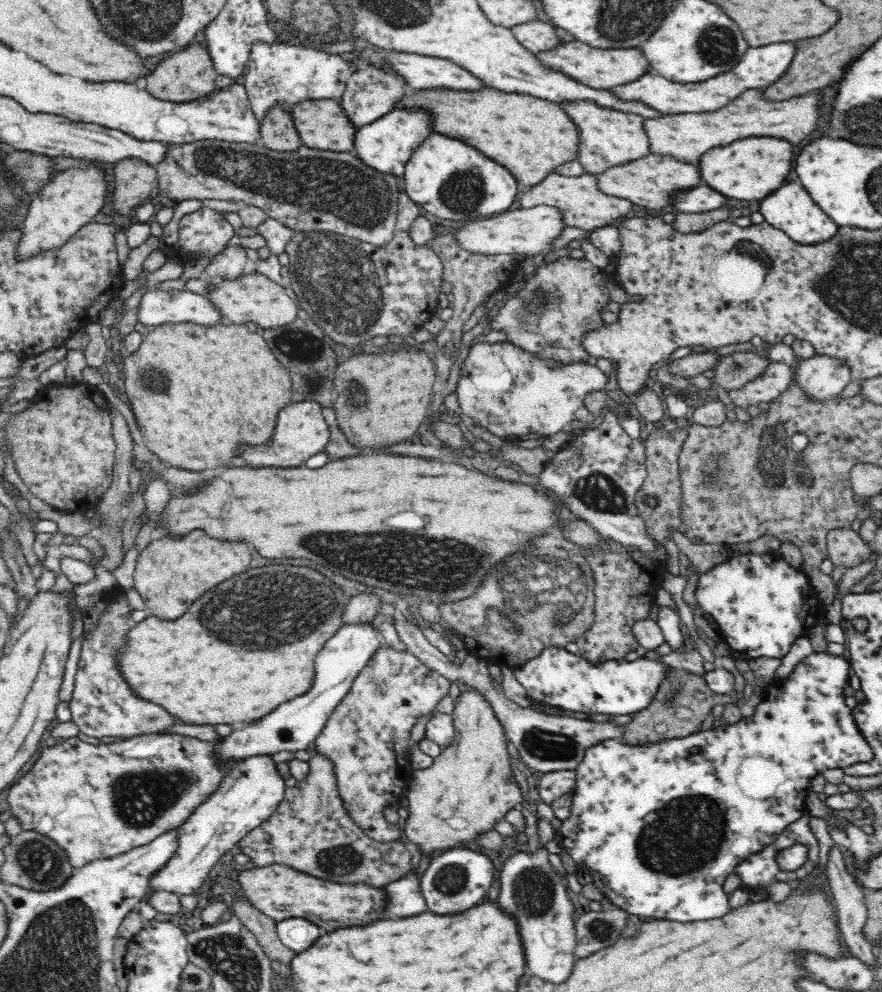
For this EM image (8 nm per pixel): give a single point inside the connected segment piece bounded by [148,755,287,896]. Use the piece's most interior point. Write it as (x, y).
(250, 792)

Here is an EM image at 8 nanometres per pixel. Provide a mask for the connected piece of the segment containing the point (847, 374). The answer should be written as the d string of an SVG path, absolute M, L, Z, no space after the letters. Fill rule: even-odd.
M816 354L802 360L797 367L800 387L816 399L828 399L842 392L852 378L852 367L846 359Z

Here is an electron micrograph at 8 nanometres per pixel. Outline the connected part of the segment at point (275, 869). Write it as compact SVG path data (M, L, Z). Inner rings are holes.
M272 864L264 867L240 868L238 885L244 888L242 895L256 909L276 923L287 918L305 918L326 930L346 926L366 926L378 920L386 920L386 908L390 906L390 894L384 887L366 882L336 882L316 878L291 866Z

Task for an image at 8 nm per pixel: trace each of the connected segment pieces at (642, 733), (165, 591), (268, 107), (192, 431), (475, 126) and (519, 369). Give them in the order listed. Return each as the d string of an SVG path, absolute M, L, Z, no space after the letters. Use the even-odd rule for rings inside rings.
M667 665L665 675L659 680L658 690L653 699L646 705L646 708L632 713L632 720L621 725L621 735L616 738L626 746L644 746L644 744L654 744L656 742L668 740L670 738L682 738L685 735L692 734L702 730L702 724L705 718L710 714L710 709L715 704L736 703L738 696L736 690L724 695L718 695L708 686L704 677L698 674L692 674L684 668L674 668ZM680 710L688 712L686 718L680 716Z
M192 530L184 536L162 536L160 540L150 542L142 554L140 554L136 569L134 570L134 589L143 598L146 609L151 615L157 618L178 618L192 602L194 602L200 594L204 594L206 590L214 588L216 584L228 580L234 574L240 574L248 568L250 564L250 554L248 554L248 542L244 540L220 540L220 538L212 538L208 536L204 530Z
M288 34L284 40L254 41L240 81L248 93L253 118L261 126L268 113L277 107L324 98L338 101L350 78L350 66L340 55L310 48L309 40Z
M224 319L213 325L188 321L160 323L155 326L152 332L144 335L138 350L124 354L120 359L120 366L124 366L122 372L124 376L124 398L128 398L128 404L134 412L146 448L150 448L154 454L158 454L162 460L170 462L172 466L186 468L186 470L206 470L206 468L216 468L216 466L228 462L228 458L232 458L232 446L240 440L246 440L250 444L264 442L264 438L268 438L268 434L272 434L272 430L274 430L276 414L293 400L292 384L288 382L286 368L270 352L264 338L258 332L248 330L247 323L232 323Z
M482 86L478 90L450 90L450 88L424 88L414 90L412 94L404 94L396 108L402 110L420 110L428 114L432 120L432 132L438 132L446 138L462 140L464 144L476 148L486 158L504 166L520 183L534 186L550 171L566 160L575 160L578 154L578 132L572 121L562 113L559 104L536 98L530 94L508 93L490 86Z
M480 341L471 346L462 364L455 392L466 420L512 440L532 433L556 434L573 420L592 422L594 416L584 400L590 392L608 386L608 381L596 365L556 366L505 342Z

